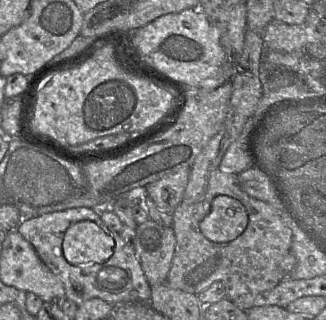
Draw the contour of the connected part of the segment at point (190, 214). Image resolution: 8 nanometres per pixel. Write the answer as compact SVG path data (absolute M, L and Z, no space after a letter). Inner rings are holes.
M219 168L214 170L210 174L204 199L195 204L181 202L173 211L172 228L176 243L166 279L170 287L197 295L214 282L222 282L226 288L226 297L234 300L245 294L271 290L284 278L281 261L291 250L292 231L271 205L249 196L240 188L237 175L222 172ZM218 195L226 195L239 201L249 216L245 231L227 243L208 240L199 228L201 219L209 210L211 200Z

